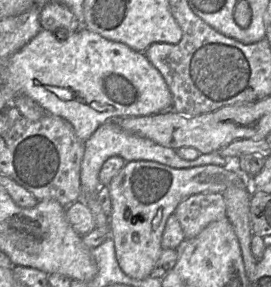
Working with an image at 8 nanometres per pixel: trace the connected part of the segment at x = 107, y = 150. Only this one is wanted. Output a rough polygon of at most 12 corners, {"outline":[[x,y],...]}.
{"outline":[[106,121],[84,142],[83,196],[96,196],[111,156],[172,168],[225,167],[219,153],[184,160],[176,150]]}

